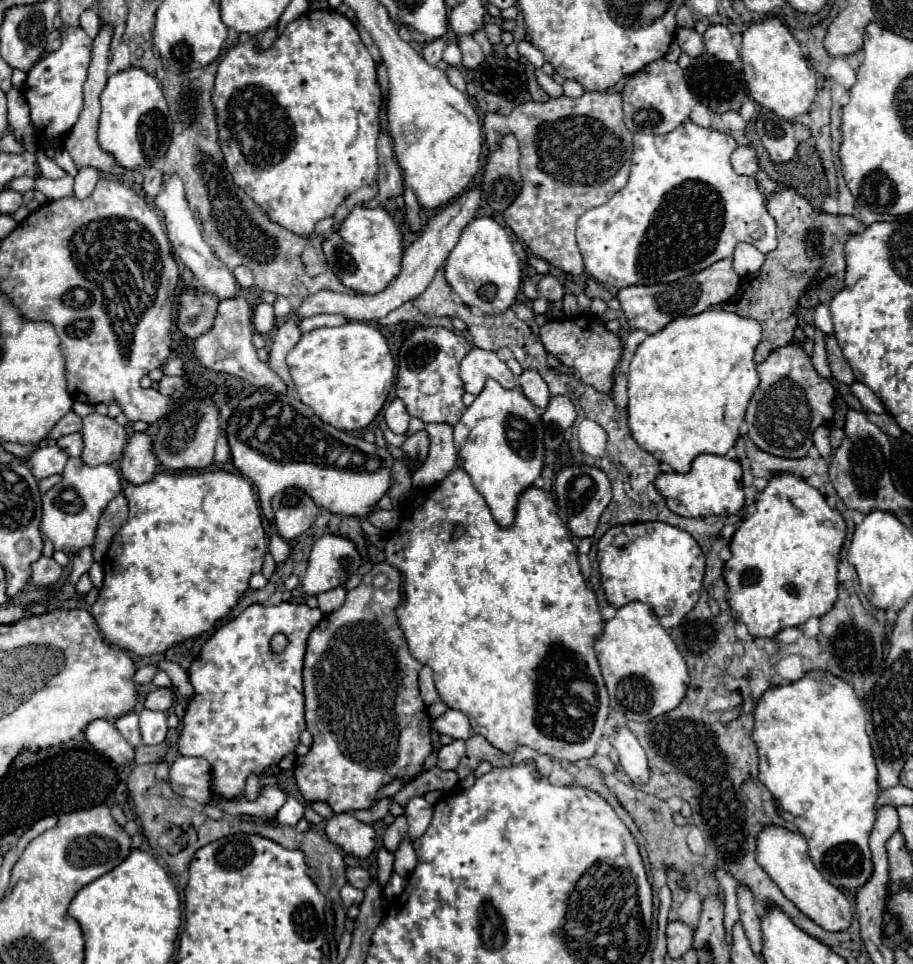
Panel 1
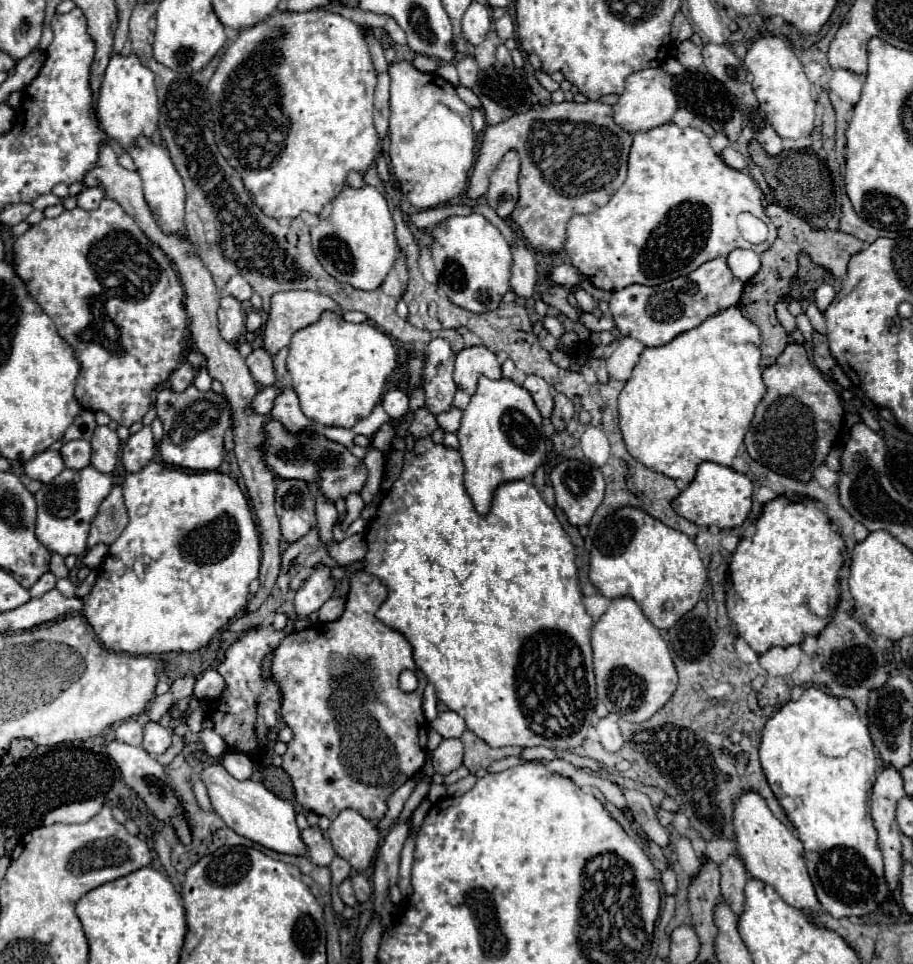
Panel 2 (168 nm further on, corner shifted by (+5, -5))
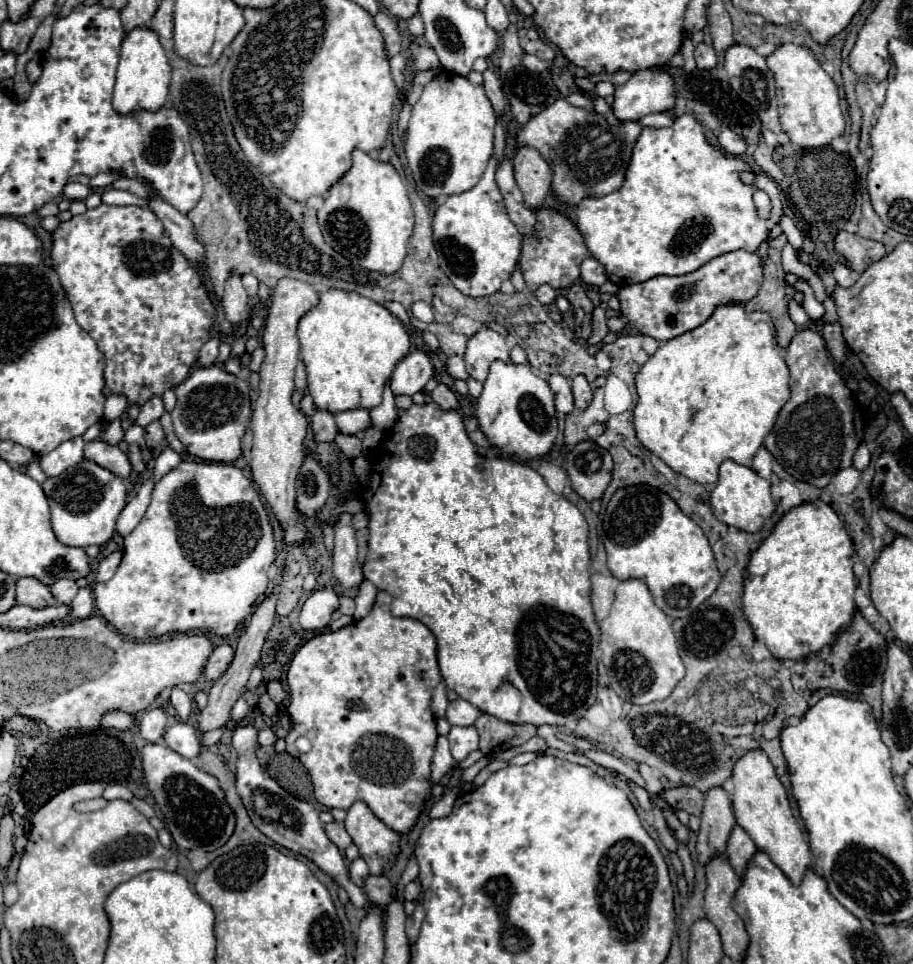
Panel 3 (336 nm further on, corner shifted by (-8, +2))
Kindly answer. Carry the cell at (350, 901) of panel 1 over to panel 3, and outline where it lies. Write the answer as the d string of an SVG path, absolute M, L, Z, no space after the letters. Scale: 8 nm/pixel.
M356 858L356 860L348 866L348 872L350 872L350 880L352 880L356 886L364 888L364 880L366 880L366 876L368 876L368 866L366 866L366 862L364 862L362 858Z

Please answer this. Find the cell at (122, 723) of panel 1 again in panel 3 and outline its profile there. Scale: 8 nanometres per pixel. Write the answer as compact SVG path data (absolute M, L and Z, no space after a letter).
M152 708L142 714L142 718L138 722L138 732L144 740L158 742L162 738L162 734L166 732L166 724L168 724L168 718L166 718L164 710Z

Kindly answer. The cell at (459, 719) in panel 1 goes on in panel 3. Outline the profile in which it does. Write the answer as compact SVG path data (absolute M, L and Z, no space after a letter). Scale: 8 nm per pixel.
M462 698L450 702L446 710L446 720L452 726L472 726L478 716L480 716L480 710Z

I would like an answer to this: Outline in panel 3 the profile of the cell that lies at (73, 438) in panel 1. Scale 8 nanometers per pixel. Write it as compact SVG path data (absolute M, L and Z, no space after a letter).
M100 438L86 442L84 446L84 458L90 462L96 462L98 466L114 472L120 478L128 478L132 472L132 466L128 462L128 456L108 442L102 442Z

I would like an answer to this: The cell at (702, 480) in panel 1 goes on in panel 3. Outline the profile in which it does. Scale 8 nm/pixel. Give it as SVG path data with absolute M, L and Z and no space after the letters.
M724 460L720 466L718 482L710 492L710 504L716 518L728 526L736 526L744 532L758 532L764 520L774 512L774 500L770 496L770 482L760 478L752 468L740 466L732 460Z

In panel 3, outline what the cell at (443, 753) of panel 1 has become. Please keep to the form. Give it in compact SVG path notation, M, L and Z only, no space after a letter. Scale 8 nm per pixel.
M454 726L448 734L448 740L450 740L450 752L452 752L452 758L456 762L464 760L470 752L474 752L478 748L478 732L474 726Z

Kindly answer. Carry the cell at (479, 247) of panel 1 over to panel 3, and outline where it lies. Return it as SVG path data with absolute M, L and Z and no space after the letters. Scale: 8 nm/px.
M492 156L488 162L488 168L484 172L484 176L480 178L480 182L456 196L450 196L442 206L438 206L436 214L434 214L434 244L438 248L438 256L440 256L440 266L444 270L444 274L450 278L450 282L464 294L470 298L482 298L482 296L490 296L494 292L500 290L500 284L504 280L508 280L520 260L520 248L522 248L522 236L518 232L518 228L510 222L508 212L504 208L504 200L502 194L494 182L494 172L496 172L498 160Z

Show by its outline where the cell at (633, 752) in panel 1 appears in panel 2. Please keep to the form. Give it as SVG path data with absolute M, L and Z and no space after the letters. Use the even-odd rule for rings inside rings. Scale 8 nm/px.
M609 713L607 717L599 719L599 723L597 723L597 733L599 733L601 745L603 745L607 751L619 751L619 749L621 749L623 737L621 737L621 733L619 733L615 713ZM609 717L613 717L613 719L609 719Z

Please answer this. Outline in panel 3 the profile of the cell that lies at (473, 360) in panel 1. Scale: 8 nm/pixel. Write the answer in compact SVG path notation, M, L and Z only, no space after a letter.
M482 328L468 340L466 354L464 354L466 370L474 380L484 382L488 376L488 368L494 360L508 362L510 360L508 348L498 332L490 328Z

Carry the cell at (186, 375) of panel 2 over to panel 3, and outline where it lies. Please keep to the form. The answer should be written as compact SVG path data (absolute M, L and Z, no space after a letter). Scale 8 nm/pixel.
M212 338L208 340L202 348L200 348L200 356L198 356L198 366L204 368L204 366L212 366L216 362L216 356L218 356L218 340Z

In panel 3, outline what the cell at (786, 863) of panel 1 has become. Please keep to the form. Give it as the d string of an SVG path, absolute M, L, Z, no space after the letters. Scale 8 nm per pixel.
M752 750L744 758L740 758L732 772L734 782L734 816L740 828L748 832L748 836L756 842L760 850L764 850L776 866L790 878L790 882L796 882L800 886L800 878L808 870L814 868L808 842L804 840L804 834L790 810L788 796L784 786L780 784L778 776L774 774L774 766L770 764L764 750Z

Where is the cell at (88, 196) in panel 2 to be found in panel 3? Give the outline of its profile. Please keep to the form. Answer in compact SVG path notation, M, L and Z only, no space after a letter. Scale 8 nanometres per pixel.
M106 188L102 192L102 202L110 204L110 206L128 206L128 204L138 204L142 208L146 208L146 200L140 200L138 196L126 192L126 190L116 190L116 188Z

